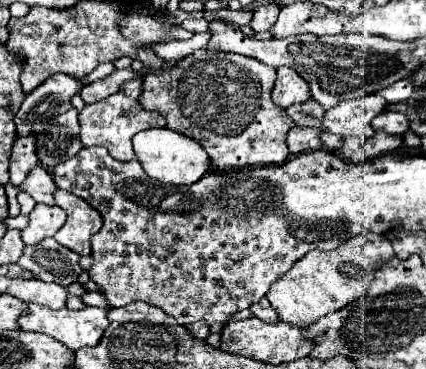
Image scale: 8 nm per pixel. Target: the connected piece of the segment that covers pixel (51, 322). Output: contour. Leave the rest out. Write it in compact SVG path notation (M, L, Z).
M30 304L28 314L22 316L22 320L18 320L18 324L26 332L42 332L42 334L66 344L70 350L76 352L80 348L96 346L100 342L104 330L108 328L106 314L108 314L106 308L82 308L82 310L60 308L60 310L50 310L50 308L38 308L38 304Z

